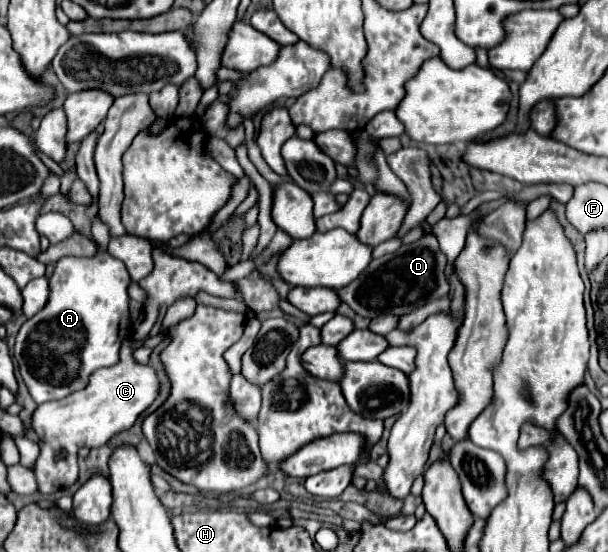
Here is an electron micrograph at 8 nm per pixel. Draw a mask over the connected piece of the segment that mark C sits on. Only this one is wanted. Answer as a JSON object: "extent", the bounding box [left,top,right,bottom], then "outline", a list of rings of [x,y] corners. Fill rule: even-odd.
{"extent":[32,337,158,493],"outline":[[[130,337],[122,341],[120,361],[114,367],[98,369],[90,375],[90,383],[64,399],[48,401],[36,407],[32,429],[40,435],[40,455],[32,465],[40,493],[52,493],[74,485],[78,479],[78,449],[102,447],[110,437],[134,425],[136,417],[156,399],[158,379],[154,369],[142,367],[132,359]]]}

